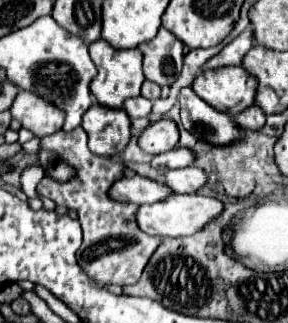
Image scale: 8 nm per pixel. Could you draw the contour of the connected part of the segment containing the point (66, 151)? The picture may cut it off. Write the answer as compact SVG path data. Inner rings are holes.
M82 126L70 132L58 130L56 134L42 138L40 142L44 150L56 152L60 162L68 162L76 170L76 174L66 182L44 176L36 190L56 202L56 206L66 206L78 212L78 220L84 230L84 242L78 250L80 268L98 284L134 284L142 276L162 238L154 238L138 228L136 204L114 202L108 196L110 186L124 176L124 164L118 158L98 158L96 154L92 154L86 146L86 132Z

